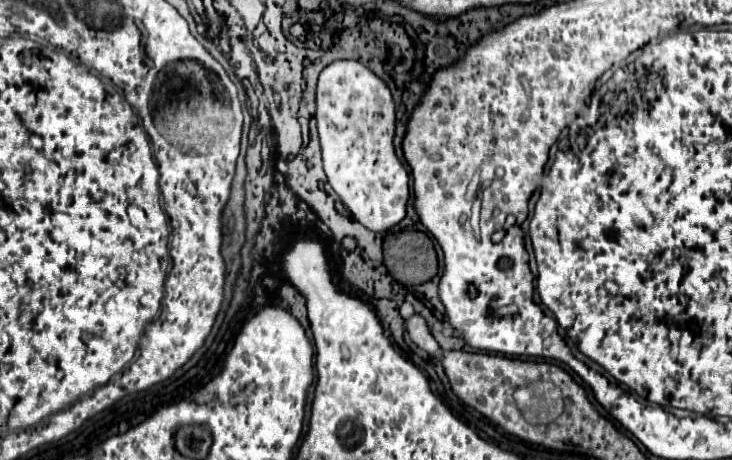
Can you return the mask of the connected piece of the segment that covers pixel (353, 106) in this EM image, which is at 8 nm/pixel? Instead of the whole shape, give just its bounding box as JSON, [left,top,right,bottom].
[316,60,410,234]

